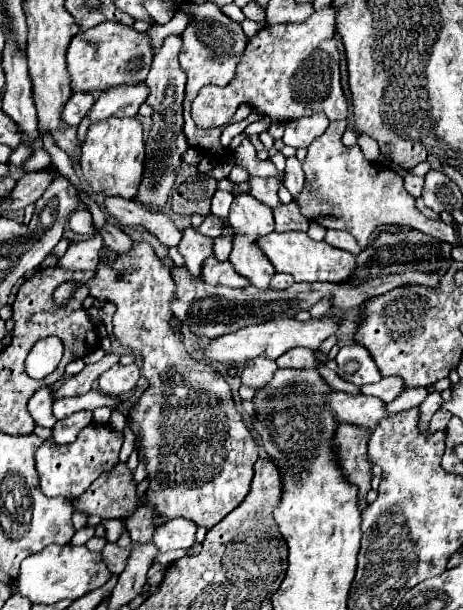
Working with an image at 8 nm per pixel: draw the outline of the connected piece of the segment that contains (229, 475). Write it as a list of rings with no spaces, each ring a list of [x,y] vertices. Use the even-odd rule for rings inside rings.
[[[136,240],[134,246],[122,256],[116,256],[114,262],[100,260],[94,278],[86,286],[92,298],[116,306],[114,336],[130,352],[142,356],[142,374],[150,382],[148,390],[140,396],[140,402],[132,406],[128,416],[134,434],[140,434],[140,448],[144,448],[148,478],[152,480],[148,488],[150,500],[166,518],[186,518],[210,530],[246,498],[258,460],[258,444],[236,410],[230,386],[218,370],[194,360],[184,350],[182,336],[170,328],[168,320],[172,318],[170,304],[174,300],[174,282],[170,278],[170,268],[160,262],[148,242]]]

